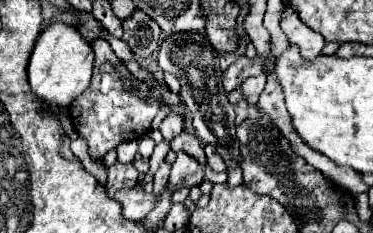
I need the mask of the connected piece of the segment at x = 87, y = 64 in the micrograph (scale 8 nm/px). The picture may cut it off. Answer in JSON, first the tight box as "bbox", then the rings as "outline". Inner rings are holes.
{"bbox":[28,22,94,108],"outline":[[[52,22],[36,40],[36,46],[28,62],[28,82],[32,86],[32,92],[48,108],[68,108],[72,100],[76,100],[76,96],[88,90],[92,62],[94,62],[92,46],[88,46],[80,32],[68,24]]]}

